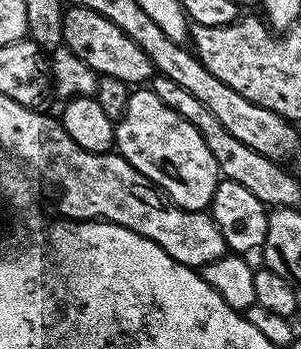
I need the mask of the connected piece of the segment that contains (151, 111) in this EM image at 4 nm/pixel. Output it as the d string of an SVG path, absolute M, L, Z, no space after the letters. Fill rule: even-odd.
M138 87L131 92L126 110L116 122L114 145L122 158L132 163L136 171L140 171L140 175L148 178L180 207L205 210L210 200L214 198L220 174L212 151L208 151L208 143L204 143L200 131L196 131L192 123L176 115L176 111L172 111L172 107L168 107L168 103L164 103L164 99L160 99L160 95L156 95L153 88Z

